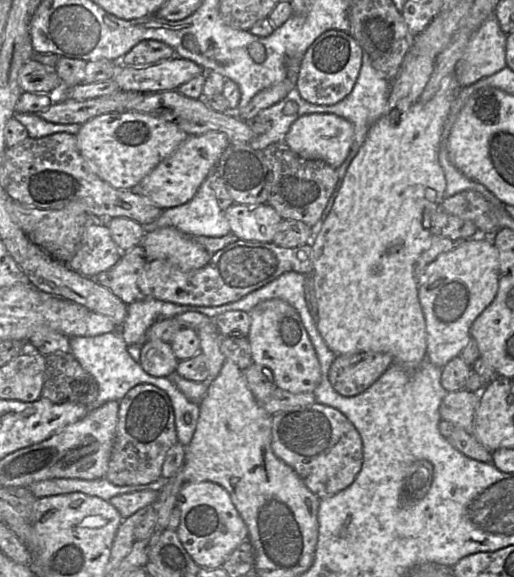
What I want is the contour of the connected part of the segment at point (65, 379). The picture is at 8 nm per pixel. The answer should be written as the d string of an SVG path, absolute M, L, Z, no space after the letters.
M70 353L46 356L46 370L41 397L53 403L74 402L89 406L99 393L96 379Z

